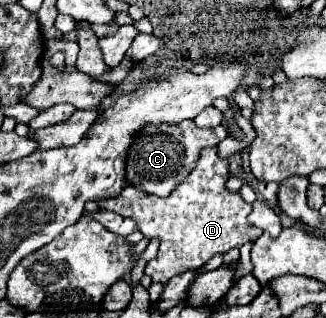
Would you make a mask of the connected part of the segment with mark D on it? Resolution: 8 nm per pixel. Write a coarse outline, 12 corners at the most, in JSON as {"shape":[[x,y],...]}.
{"shape":[[205,147],[157,197],[127,185],[99,209],[159,239],[145,275],[167,283],[263,233]]}

